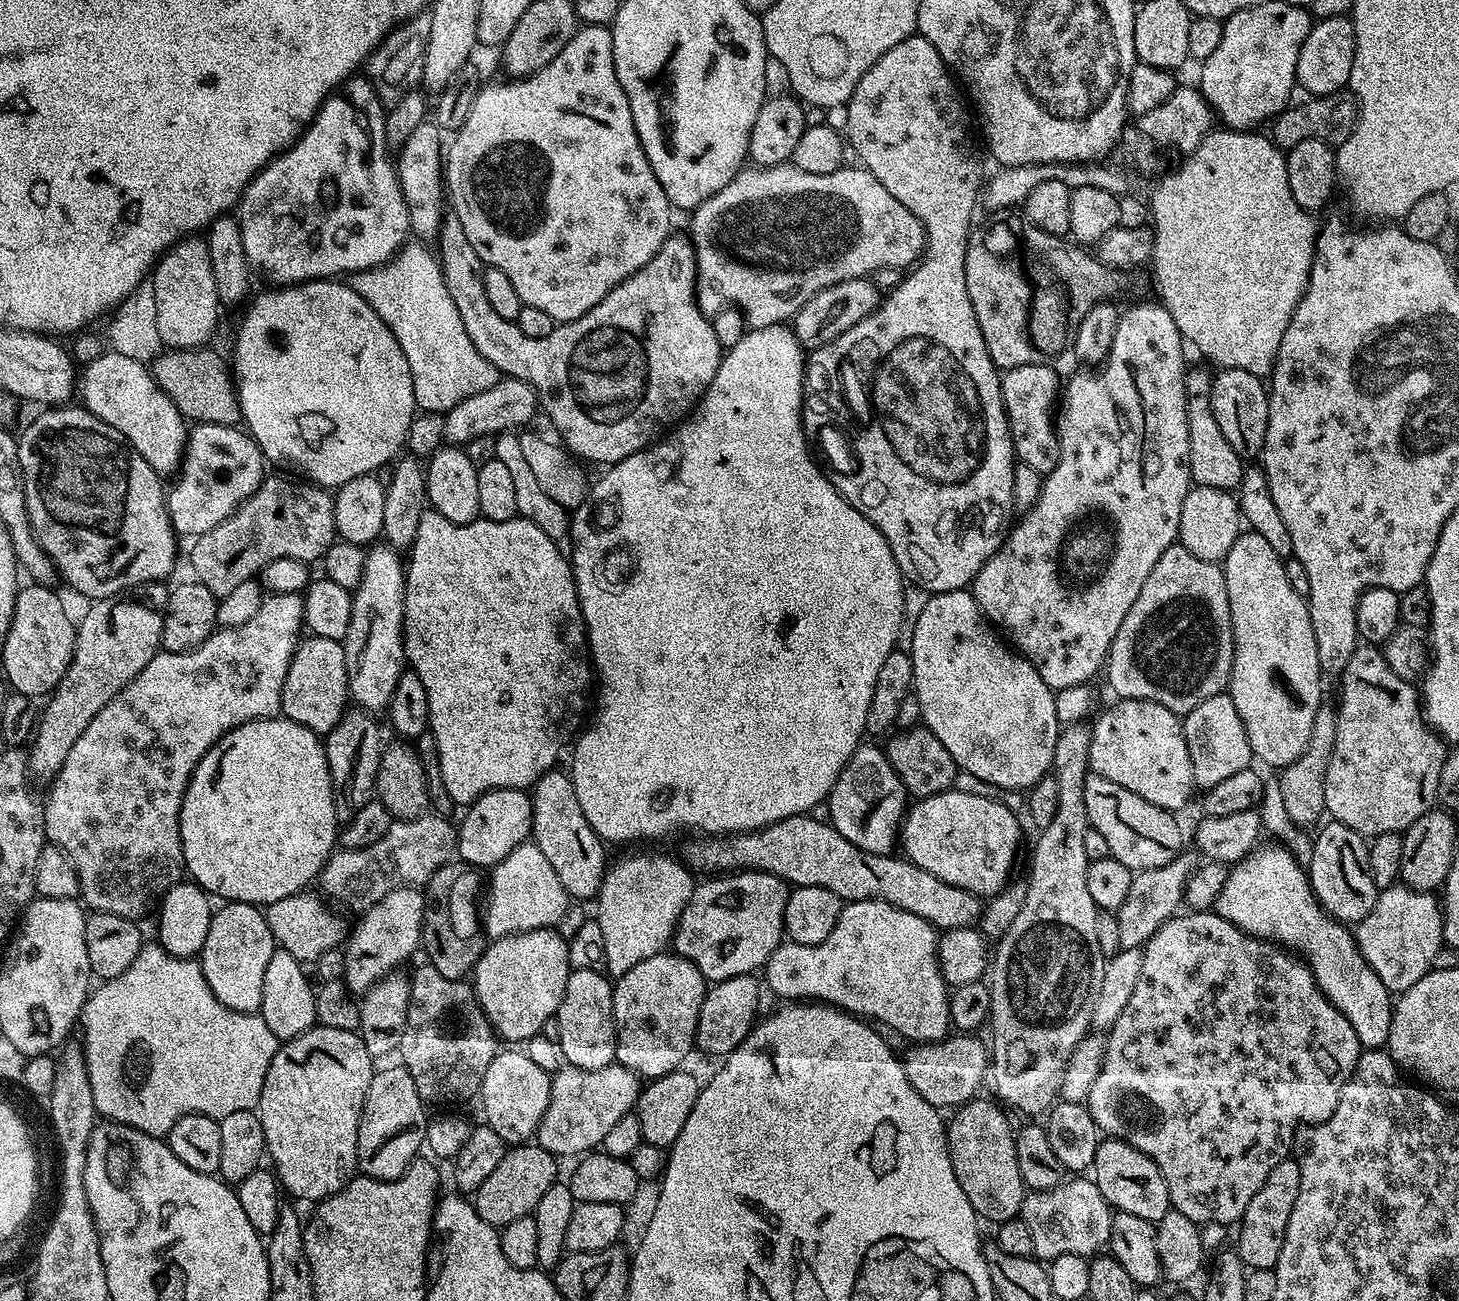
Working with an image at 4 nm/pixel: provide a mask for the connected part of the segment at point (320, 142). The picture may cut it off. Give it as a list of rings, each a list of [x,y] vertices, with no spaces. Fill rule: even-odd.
[[[356,74],[344,81],[335,93],[328,97],[316,111],[316,117],[310,121],[299,138],[292,145],[275,156],[264,169],[257,174],[252,181],[244,187],[238,205],[238,219],[242,230],[242,246],[246,250],[246,258],[249,265],[260,267],[260,272],[266,279],[272,280],[273,285],[287,286],[289,284],[305,284],[308,280],[327,280],[340,278],[345,274],[364,272],[368,268],[377,268],[380,264],[386,264],[401,248],[404,247],[410,236],[412,222],[408,217],[408,207],[404,192],[400,189],[400,180],[396,176],[396,165],[393,157],[388,157],[390,145],[388,135],[384,129],[385,105],[380,103],[376,96],[376,88],[371,79]],[[352,104],[360,104],[360,112]]]

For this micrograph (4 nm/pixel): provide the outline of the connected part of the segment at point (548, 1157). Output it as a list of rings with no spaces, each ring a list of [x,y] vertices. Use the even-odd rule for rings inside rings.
[[[525,1142],[509,1147],[490,1178],[486,1178],[486,1182],[476,1188],[476,1212],[497,1230],[502,1229],[517,1218],[533,1215],[538,1202],[546,1195],[546,1190],[550,1190],[550,1186],[557,1183],[557,1180],[557,1157],[546,1151],[541,1144]]]

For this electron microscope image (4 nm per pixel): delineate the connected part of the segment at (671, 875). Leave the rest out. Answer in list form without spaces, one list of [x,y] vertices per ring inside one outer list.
[[[632,856],[629,860],[618,861],[613,868],[611,865],[605,871],[604,881],[594,900],[594,918],[598,926],[602,926],[602,946],[606,950],[604,963],[609,977],[619,978],[626,974],[626,970],[634,970],[638,962],[654,958],[671,945],[672,936],[682,918],[682,910],[686,910],[697,885],[693,873],[679,859],[676,860],[668,856]]]

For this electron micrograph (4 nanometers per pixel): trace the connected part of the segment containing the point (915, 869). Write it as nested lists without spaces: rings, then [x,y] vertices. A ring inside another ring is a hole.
[[[805,814],[782,818],[773,824],[754,832],[737,832],[732,835],[704,834],[692,838],[684,848],[682,860],[693,873],[728,874],[733,870],[759,870],[769,872],[782,878],[790,886],[805,888],[806,886],[822,886],[822,890],[830,890],[840,896],[841,901],[853,900],[885,900],[902,910],[910,910],[910,914],[918,914],[918,918],[926,918],[937,930],[949,928],[970,928],[979,921],[982,915],[981,897],[975,896],[970,890],[962,890],[958,886],[950,886],[950,882],[942,882],[942,878],[934,878],[930,870],[922,870],[922,866],[913,864],[907,858],[899,855],[883,856],[864,852],[854,842],[842,838],[831,823],[823,819],[815,820],[815,815]]]

